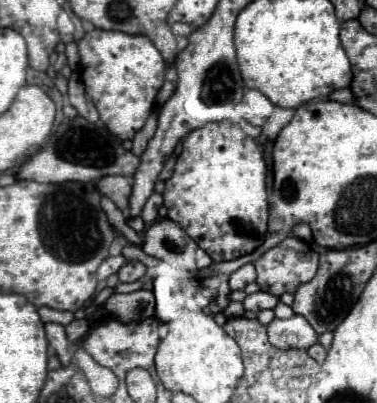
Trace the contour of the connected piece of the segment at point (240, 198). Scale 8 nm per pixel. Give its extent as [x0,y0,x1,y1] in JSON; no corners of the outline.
[165,123,267,263]

